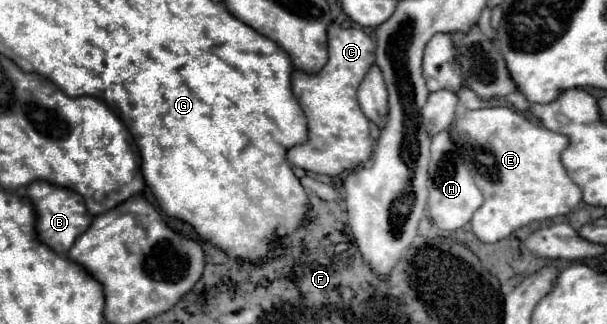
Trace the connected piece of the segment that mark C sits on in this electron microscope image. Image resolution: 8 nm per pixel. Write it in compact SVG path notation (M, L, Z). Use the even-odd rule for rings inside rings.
M330 24L328 28L328 64L318 74L294 72L292 90L302 106L302 112L308 120L308 142L288 150L288 162L304 168L312 174L338 176L344 170L350 170L366 162L372 154L372 138L368 130L368 118L362 114L356 90L368 68L374 64L376 44L358 28L340 28ZM328 142L328 148L326 148Z

